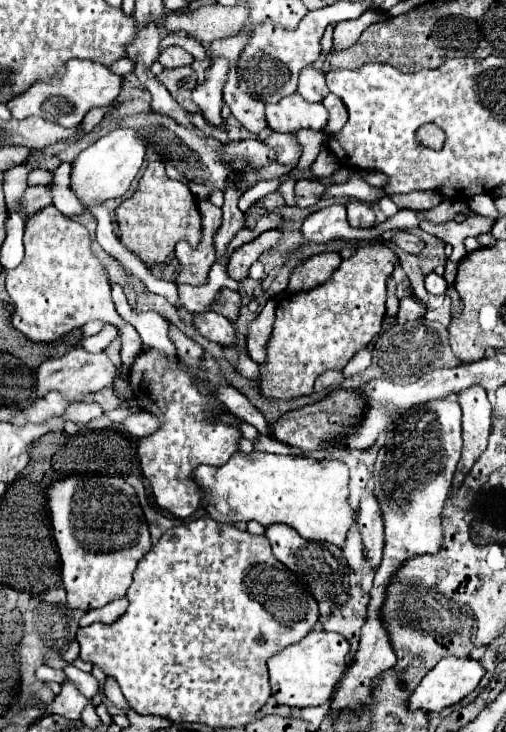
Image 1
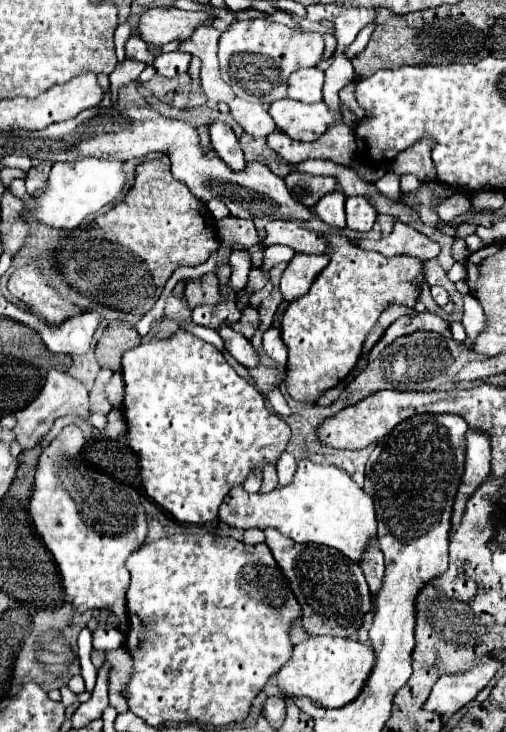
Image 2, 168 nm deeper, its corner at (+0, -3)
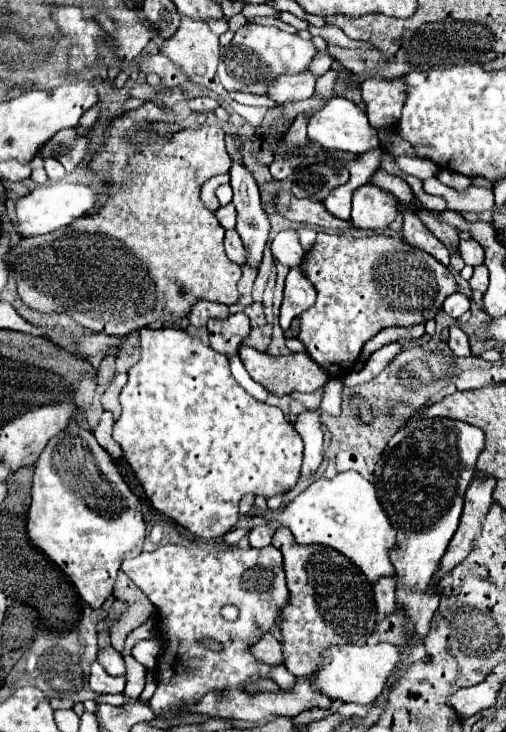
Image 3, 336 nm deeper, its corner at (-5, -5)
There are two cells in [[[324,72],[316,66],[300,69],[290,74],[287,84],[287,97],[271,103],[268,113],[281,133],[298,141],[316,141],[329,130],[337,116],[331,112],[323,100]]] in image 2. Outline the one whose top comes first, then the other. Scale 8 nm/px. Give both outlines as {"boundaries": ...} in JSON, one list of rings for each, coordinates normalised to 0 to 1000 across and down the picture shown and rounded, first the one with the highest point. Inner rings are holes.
{"boundaries":[[[[625,90],[581,97],[569,107],[567,131],[609,142],[638,138],[640,108],[640,98]]],[[[567,131],[532,145],[530,154],[547,176],[589,193],[625,193],[666,167],[666,158],[646,148],[640,137],[609,142]]]]}

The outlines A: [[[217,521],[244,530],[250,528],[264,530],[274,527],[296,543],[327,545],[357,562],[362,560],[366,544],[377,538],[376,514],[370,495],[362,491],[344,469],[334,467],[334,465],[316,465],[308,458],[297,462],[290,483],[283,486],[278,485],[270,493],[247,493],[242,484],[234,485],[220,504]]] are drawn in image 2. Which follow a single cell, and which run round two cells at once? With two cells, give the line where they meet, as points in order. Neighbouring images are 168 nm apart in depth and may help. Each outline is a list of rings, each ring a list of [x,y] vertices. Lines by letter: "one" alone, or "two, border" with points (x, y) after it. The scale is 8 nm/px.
A: one

